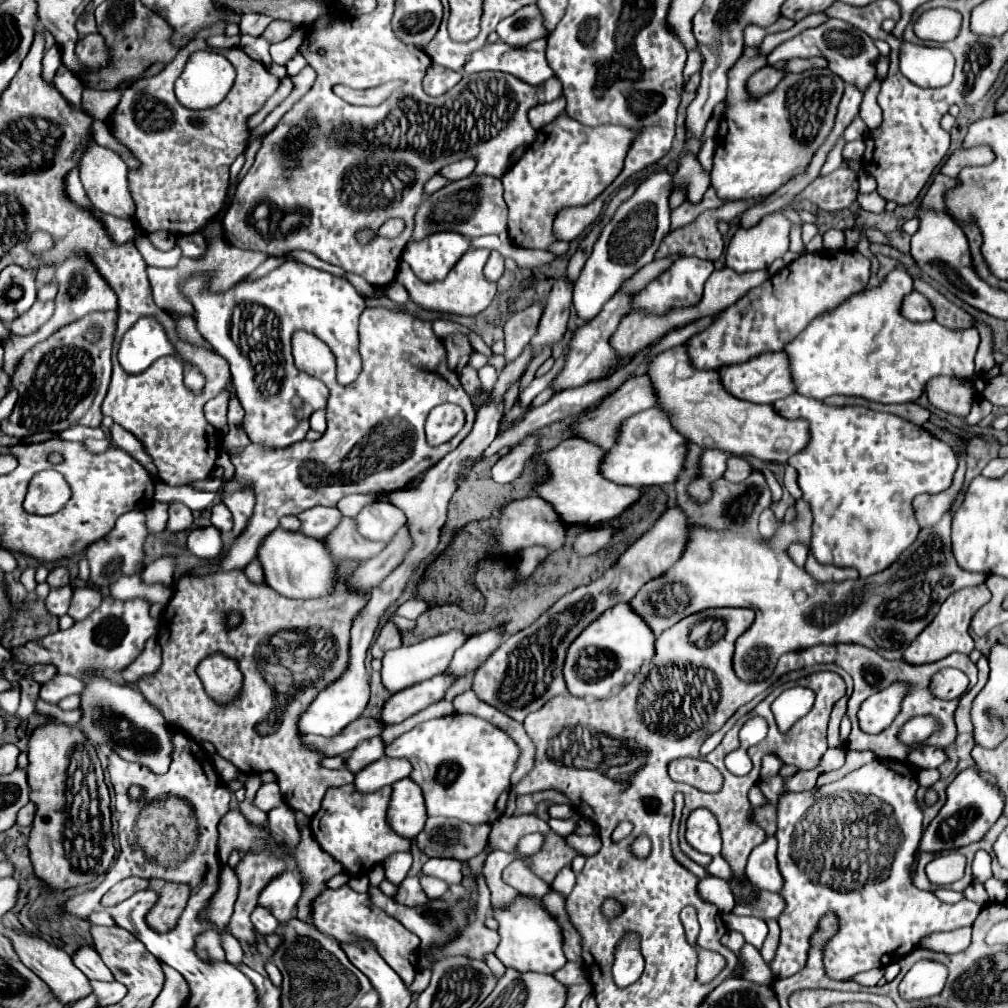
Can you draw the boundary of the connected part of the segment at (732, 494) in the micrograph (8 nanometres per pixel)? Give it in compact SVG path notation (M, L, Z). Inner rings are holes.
M691 467L691 471L687 469L687 475L681 481L679 493L677 493L677 507L687 509L687 517L689 517L689 541L685 543L685 553L681 555L681 561L677 565L673 565L665 575L659 577L661 583L681 583L687 589L687 607L681 607L677 613L673 613L673 617L661 617L657 615L649 593L655 591L659 587L659 583L649 583L645 585L631 601L631 609L645 619L645 623L653 629L653 635L661 635L665 629L669 629L671 625L675 625L677 621L681 621L683 617L695 613L695 611L703 611L709 607L751 607L755 611L755 621L749 627L747 633L741 635L741 639L737 639L735 645L735 655L733 655L733 671L737 673L737 677L741 681L765 681L781 655L789 653L789 651L801 651L807 647L815 647L815 645L833 645L833 643L859 643L865 645L869 649L879 651L881 657L885 659L901 659L905 647L931 623L931 619L935 617L937 609L941 607L941 603L955 593L955 589L967 587L969 583L977 585L981 583L983 575L979 573L967 573L963 569L959 569L955 565L955 571L943 571L943 575L935 573L931 575L931 547L929 547L929 537L951 537L951 531L921 531L919 533L919 543L925 539L925 551L921 547L909 547L899 561L895 561L891 567L887 567L881 573L875 573L867 579L849 579L849 581L839 581L839 583L817 583L815 579L809 577L809 573L805 569L799 569L787 555L787 547L795 541L795 533L789 533L789 525L781 527L779 533L773 539L763 539L757 531L757 517L753 513L761 513L763 509L767 509L771 505L771 491L765 483L765 477L755 471L751 473L743 483L729 483L725 479L719 479L713 483L713 497L709 499L707 505L693 505L693 501L687 495L687 483L691 479L695 479L697 475L697 467ZM795 591L805 591L807 593L807 601L805 603L797 603L795 601Z

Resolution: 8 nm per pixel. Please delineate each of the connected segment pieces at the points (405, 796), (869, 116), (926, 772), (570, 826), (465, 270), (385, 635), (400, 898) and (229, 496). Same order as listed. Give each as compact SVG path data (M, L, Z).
M407 777L393 783L391 789L393 793L387 809L389 827L395 833L401 833L401 837L415 839L427 819L421 787Z
M873 81L869 85L869 89L865 91L865 97L861 103L859 117L865 121L869 131L873 131L881 125L881 107L877 105L877 93L879 93L879 81Z
M922 769L917 774L917 781L922 787L933 787L933 784L940 779L940 774L937 769Z
M575 811L569 819L549 819L547 823L549 823L549 827L557 833L557 835L561 835L561 837L569 837L575 829L577 829L577 823L581 821L581 815Z
M469 249L459 261L457 265L449 271L449 275L443 279L443 281L433 281L433 283L425 283L421 281L413 271L411 267L401 261L399 263L399 269L397 269L397 281L401 285L405 285L405 289L409 291L411 299L429 309L429 311L439 311L439 313L453 313L453 315L477 315L481 313L483 309L489 307L489 303L493 301L495 293L497 293L497 285L495 283L489 283L485 277L483 277L483 267L485 267L485 261L489 259L489 249Z
M385 623L379 629L379 635L377 635L375 643L371 645L371 655L373 655L373 659L381 659L385 651L397 649L397 647L401 647L401 633L399 633L399 629L393 623Z
M405 877L397 885L397 893L393 899L401 905L425 905L429 901L419 885L419 877Z
M241 489L237 493L221 493L221 501L227 505L227 509L233 515L233 521L235 521L233 535L237 537L245 529L247 519L253 513L255 497L253 497L253 493L249 493L249 489Z

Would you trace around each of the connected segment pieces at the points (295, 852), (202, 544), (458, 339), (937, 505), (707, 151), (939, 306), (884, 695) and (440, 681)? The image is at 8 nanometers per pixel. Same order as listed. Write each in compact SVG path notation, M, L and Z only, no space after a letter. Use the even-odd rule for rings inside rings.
M307 825L299 827L299 833L301 841L297 847L291 847L281 839L277 839L277 843L295 861L295 867L301 875L303 893L297 904L296 916L305 923L311 923L311 905L319 897L319 893L327 889L327 881L333 875L341 873L341 863L337 863L331 855L321 851Z
M213 525L191 529L191 533L187 537L187 549L193 555L197 555L199 559L215 559L215 557L219 557L221 549L223 549L221 531L217 531Z
M457 333L451 337L445 337L445 349L447 349L447 359L449 359L449 367L453 371L461 371L467 361L469 361L469 353L471 353L471 343L467 341L465 335Z
M961 461L955 473L953 485L947 491L937 493L937 495L917 495L913 499L913 511L915 511L919 527L933 527L941 519L941 515L947 509L951 509L959 489L963 487L963 475L965 475L965 463Z
M705 139L705 143L699 149L699 155L697 155L705 169L711 169L711 165L713 165L713 151L715 151L715 141L713 139Z
M915 279L915 291L919 291L921 295L925 295L925 299L931 301L933 309L935 309L935 321L951 327L951 329L959 329L959 325L967 327L967 325L975 325L975 319L965 313L963 309L959 309L957 305L953 305L951 301L947 301L939 291L935 291L929 283Z
M893 683L885 691L871 695L859 711L859 717L867 717L867 725L877 725L877 733L891 725L895 715L899 713L899 705L903 695L907 693L907 685Z
M441 673L429 681L423 681L413 687L393 693L389 697L389 701L385 701L379 721L383 725L395 725L395 723L409 719L411 715L419 713L421 709L429 707L431 703L437 703L445 695L445 691L451 687L453 681L455 681L453 677Z

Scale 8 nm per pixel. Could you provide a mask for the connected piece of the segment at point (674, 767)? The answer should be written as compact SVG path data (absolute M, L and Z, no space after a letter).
M675 759L669 765L669 775L673 781L689 783L705 793L717 793L723 787L723 775L705 759Z

